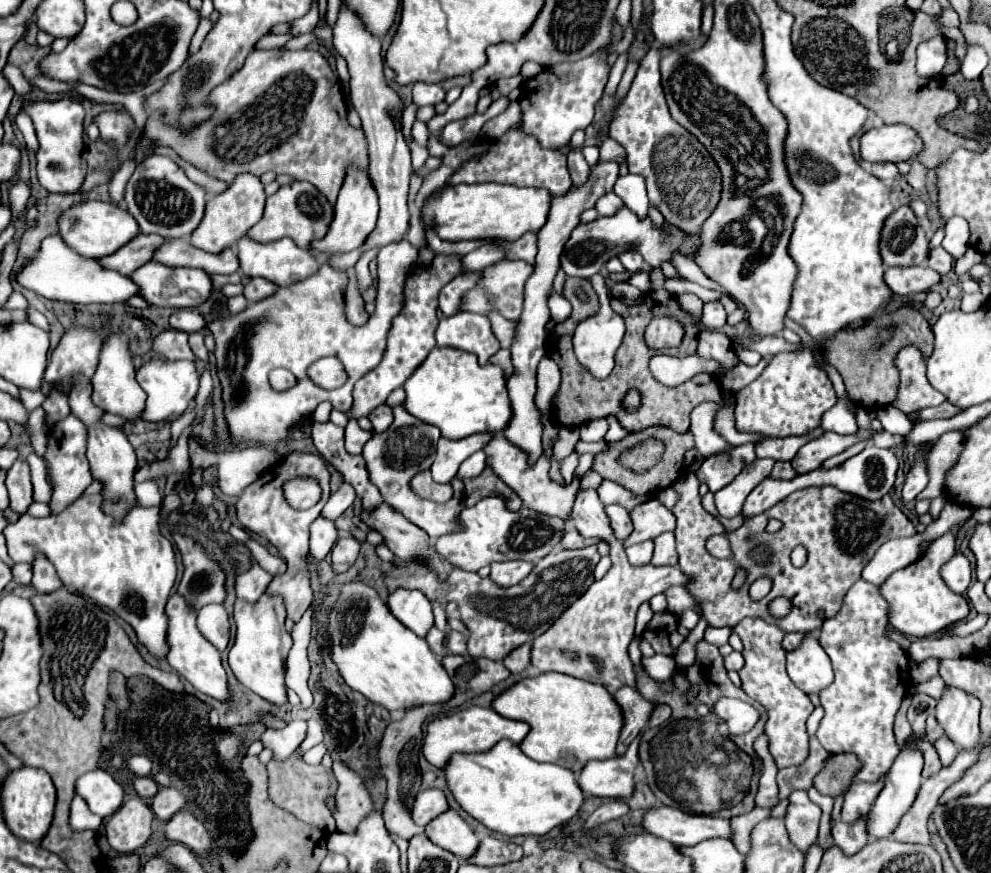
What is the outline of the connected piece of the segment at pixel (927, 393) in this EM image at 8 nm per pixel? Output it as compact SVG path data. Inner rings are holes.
M909 345L903 347L897 355L897 367L901 371L901 385L899 393L893 401L893 407L903 411L905 415L925 409L925 407L937 407L945 401L943 393L931 387L925 375L925 359L921 357L919 349Z

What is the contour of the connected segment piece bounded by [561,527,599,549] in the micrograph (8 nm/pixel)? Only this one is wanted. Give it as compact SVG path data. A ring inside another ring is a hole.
M575 527L567 529L567 533L561 541L561 545L565 549L581 549L581 547L587 547L587 545L593 545L593 543L599 543L599 539L585 539L585 537L581 537L581 533Z

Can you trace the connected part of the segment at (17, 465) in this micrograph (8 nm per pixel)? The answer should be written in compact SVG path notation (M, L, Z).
M15 461L11 469L7 471L5 485L9 489L11 497L11 509L19 515L27 511L27 507L33 503L33 485L29 477L29 465L25 461Z

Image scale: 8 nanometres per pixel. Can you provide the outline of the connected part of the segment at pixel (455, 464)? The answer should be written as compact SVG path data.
M477 433L461 441L441 437L439 445L436 446L435 460L430 468L433 480L437 483L451 483L451 479L459 471L459 465L475 451L481 451L491 437L493 437L491 433L489 435Z

